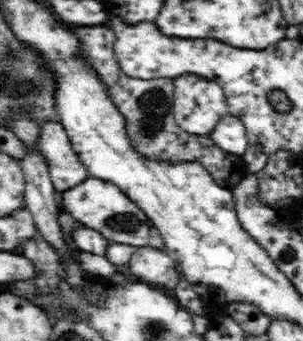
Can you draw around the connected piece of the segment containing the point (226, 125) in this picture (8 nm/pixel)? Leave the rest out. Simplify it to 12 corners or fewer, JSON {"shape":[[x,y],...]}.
{"shape":[[229,113],[209,135],[223,151],[242,156],[244,123]]}

